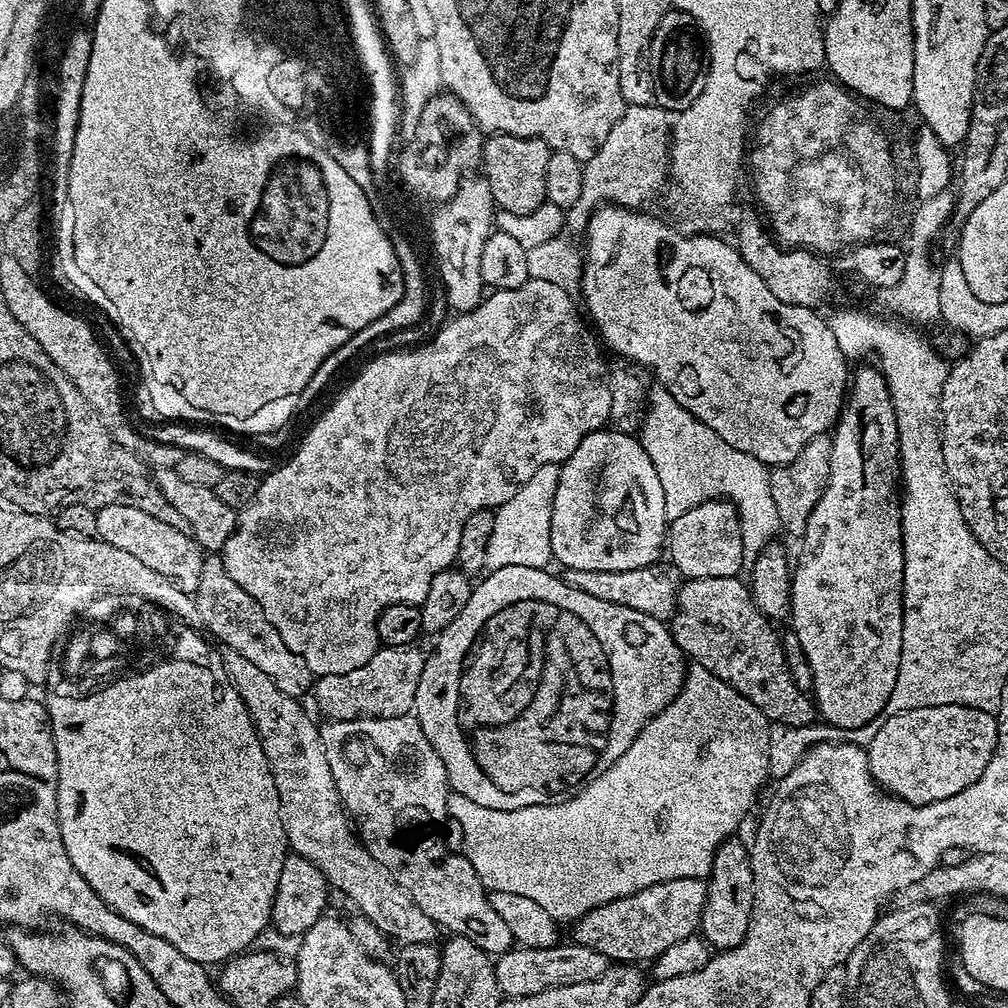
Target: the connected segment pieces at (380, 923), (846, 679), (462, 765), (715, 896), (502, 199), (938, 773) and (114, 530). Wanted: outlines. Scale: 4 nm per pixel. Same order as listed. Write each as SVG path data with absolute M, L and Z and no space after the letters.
M233 648L223 649L222 667L256 724L256 733L260 735L278 790L284 837L288 839L289 849L316 866L331 887L350 894L355 911L370 918L389 940L400 946L433 943L437 939L438 926L430 914L422 914L408 891L360 843L340 801L334 774L330 774L330 762L326 762L326 746L322 746L317 721L308 717L297 697L282 694L267 674L262 674L254 662L242 658Z
M879 367L855 369L850 380L850 391L840 409L840 419L834 425L830 436L832 442L832 458L828 486L818 506L810 514L806 522L800 544L800 561L795 561L792 574L792 603L790 617L792 616L791 631L795 632L798 642L804 651L804 661L807 671L812 674L811 695L816 702L816 711L819 719L833 724L836 728L845 728L852 732L855 728L864 728L868 723L879 721L884 716L886 702L890 702L890 694L894 690L894 682L898 682L898 668L902 662L902 626L904 625L904 535L900 521L900 506L902 496L898 489L902 484L900 474L900 443L898 442L898 426L896 425L896 411L892 405L892 398L888 384Z
M502 566L502 570L488 572L479 581L481 584L477 583L473 587L470 594L470 602L466 602L462 614L458 614L458 618L454 618L454 622L450 622L450 626L446 626L444 631L435 637L436 649L433 650L432 656L430 652L430 658L425 659L422 678L418 678L414 715L417 722L422 726L426 738L430 738L430 746L434 746L434 750L438 750L438 758L442 758L442 766L446 766L449 789L455 795L470 798L470 802L478 802L478 806L486 806L490 810L522 810L526 806L560 804L570 796L577 796L577 794L584 791L584 787L587 784L594 782L598 778L598 774L606 774L606 770L610 770L610 766L614 761L622 758L622 754L626 754L626 750L632 745L634 738L638 738L640 731L663 708L670 706L670 702L680 693L680 688L684 684L686 657L681 652L680 647L674 642L669 625L665 621L655 620L650 614L642 614L642 610L630 610L630 606L618 606L614 602L602 602L602 598L594 598L591 594L584 594L582 590L574 590L574 586L570 586L559 575L551 576L550 573L551 571L548 568L535 568L534 566Z
M733 834L723 840L714 854L712 870L707 877L708 897L704 903L704 913L700 915L702 936L713 949L723 950L738 946L746 938L746 930L752 921L754 906L754 874L752 857L747 843Z
M505 132L489 135L484 141L482 172L490 182L497 209L526 215L545 204L548 199L546 170L552 154L548 144L538 138L522 138Z
M961 704L922 706L918 710L902 710L893 716L884 716L879 721L878 727L880 729L873 734L872 741L866 744L868 769L872 771L872 776L885 792L911 804L938 802L978 782L998 742L996 716L981 708L971 708Z
M106 506L96 513L96 536L110 542L110 546L118 546L118 550L127 550L140 559L150 570L162 574L178 590L195 594L198 590L198 578L202 578L202 566L206 555L203 548L192 536L182 534L182 530L174 530L174 526L166 526L159 518L153 518L134 506Z

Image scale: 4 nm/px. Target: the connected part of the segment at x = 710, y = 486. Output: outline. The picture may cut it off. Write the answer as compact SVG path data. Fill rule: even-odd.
M659 382L653 385L646 392L647 408L640 422L638 439L646 454L650 454L654 470L658 470L669 521L707 500L731 501L734 498L742 526L744 563L751 566L760 556L760 551L782 532L778 506L774 506L774 494L770 494L769 465L758 462L758 458L750 454L742 454L742 450L734 450L730 442L718 438L710 426L680 405L666 385Z

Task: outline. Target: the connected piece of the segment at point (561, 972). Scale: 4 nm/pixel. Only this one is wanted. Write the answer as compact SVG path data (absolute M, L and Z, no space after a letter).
M575 942L540 948L516 946L501 953L494 963L496 965L495 976L498 978L501 993L510 998L526 997L558 986L578 985L579 982L593 981L610 966L608 957L601 952Z

